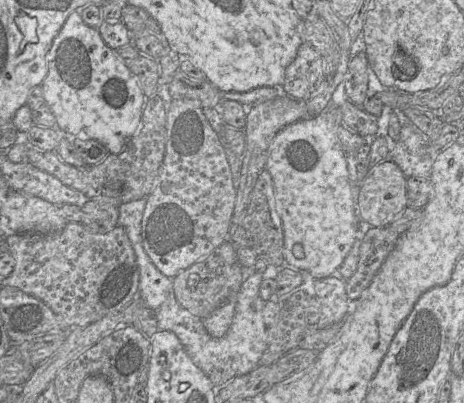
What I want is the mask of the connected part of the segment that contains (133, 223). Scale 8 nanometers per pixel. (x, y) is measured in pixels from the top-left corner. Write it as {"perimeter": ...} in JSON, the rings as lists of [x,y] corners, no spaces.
{"perimeter":[[[143,197],[120,204],[119,206],[118,225],[125,230],[131,242],[139,268],[138,297],[146,307],[154,311],[159,330],[173,332],[180,340],[193,363],[207,376],[226,358],[233,360],[237,376],[250,373],[258,366],[259,360],[267,348],[267,329],[263,319],[265,301],[262,300],[259,294],[260,285],[264,279],[275,279],[282,266],[268,265],[264,272],[254,272],[243,281],[237,295],[235,313],[229,330],[225,336],[214,338],[206,331],[203,319],[191,314],[178,303],[174,294],[173,279],[163,275],[145,252],[142,243],[141,227],[146,203],[147,197]]]}

